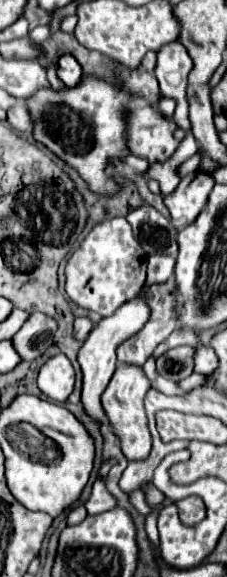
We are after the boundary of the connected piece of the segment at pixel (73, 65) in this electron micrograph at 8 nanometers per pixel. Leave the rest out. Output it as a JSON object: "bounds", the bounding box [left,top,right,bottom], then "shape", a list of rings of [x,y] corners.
{"bounds":[58,55,82,87],"shape":[[[62,55],[58,59],[58,77],[64,81],[66,87],[74,87],[82,77],[82,67],[72,55]]]}

